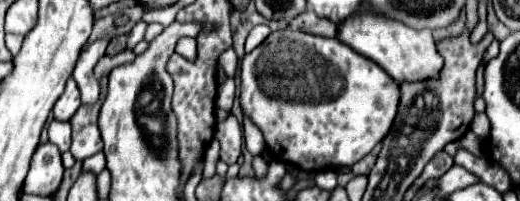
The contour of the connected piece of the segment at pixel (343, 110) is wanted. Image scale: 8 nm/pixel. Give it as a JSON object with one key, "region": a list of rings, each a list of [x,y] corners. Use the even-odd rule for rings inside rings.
{"region":[[[291,27],[283,29],[283,31],[273,31],[257,49],[253,49],[251,53],[247,53],[241,61],[241,85],[239,85],[239,99],[241,99],[241,109],[243,113],[261,129],[263,137],[265,137],[265,145],[267,151],[271,155],[271,159],[275,161],[283,161],[289,163],[301,171],[323,171],[323,169],[337,169],[337,167],[353,167],[359,159],[363,159],[377,143],[383,141],[383,137],[389,133],[395,115],[397,115],[397,107],[399,107],[399,83],[391,81],[391,77],[387,77],[387,73],[383,73],[383,69],[379,69],[379,65],[375,65],[371,59],[355,53],[349,45],[341,43],[339,39],[327,39],[327,37],[315,37],[303,31],[295,31]]]}

